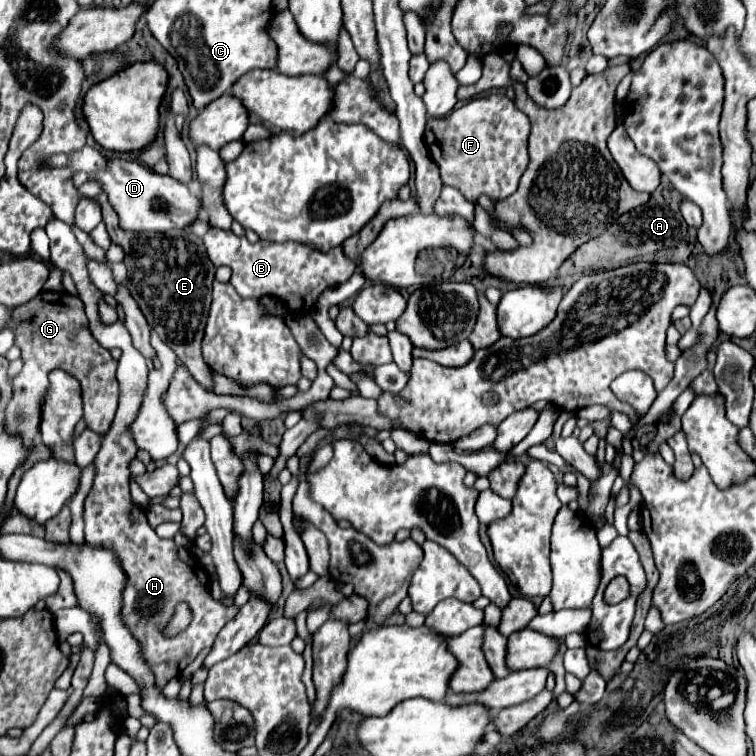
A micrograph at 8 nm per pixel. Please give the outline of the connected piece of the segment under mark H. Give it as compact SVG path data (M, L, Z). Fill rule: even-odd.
M51 219L45 227L49 239L51 239L51 263L57 269L69 271L71 279L75 281L75 287L79 291L79 299L85 305L85 313L89 319L91 335L105 347L123 349L123 355L119 359L117 379L123 387L123 395L119 399L119 411L113 421L113 429L105 435L103 445L93 461L95 465L95 479L93 487L85 499L85 541L91 547L107 547L115 553L123 573L127 575L127 587L123 589L123 609L121 617L127 629L133 633L133 637L143 647L143 659L151 667L155 685L163 689L171 679L179 677L181 669L187 667L187 663L195 661L195 657L205 649L211 647L215 641L215 635L223 629L227 619L233 619L239 613L237 605L223 605L221 601L213 599L211 587L209 587L209 575L195 553L191 553L185 547L179 547L173 539L161 539L147 523L145 511L133 503L129 495L129 463L137 455L135 443L131 443L131 435L127 435L127 423L135 419L135 411L139 411L139 403L145 393L147 383L147 361L145 357L135 351L131 343L131 335L125 329L121 321L115 323L103 323L97 311L97 303L101 299L101 291L91 283L87 273L87 253L79 245L77 237L73 235L71 227L63 223L61 219ZM179 603L187 603L193 619L185 631L181 631L175 637L167 637L163 629L175 615L175 607Z

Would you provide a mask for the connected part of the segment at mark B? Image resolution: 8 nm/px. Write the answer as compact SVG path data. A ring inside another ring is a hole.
M211 227L205 233L203 243L215 267L231 267L233 275L229 283L241 297L263 297L271 293L273 297L281 299L293 315L311 313L311 307L325 289L345 283L355 271L355 265L343 255L341 247L335 247L329 253L321 253L301 243L259 241L253 245L245 237L237 237L233 231L223 231L217 227Z

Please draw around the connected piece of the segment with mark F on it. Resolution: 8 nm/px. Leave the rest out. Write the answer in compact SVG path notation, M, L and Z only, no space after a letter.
M507 95L475 97L465 105L461 105L459 109L455 109L453 113L449 113L447 117L427 119L425 125L425 143L429 147L433 161L441 171L441 181L445 185L457 187L469 201L477 201L479 195L503 199L517 191L519 179L529 165L527 137L529 137L529 119L515 107L515 103Z

